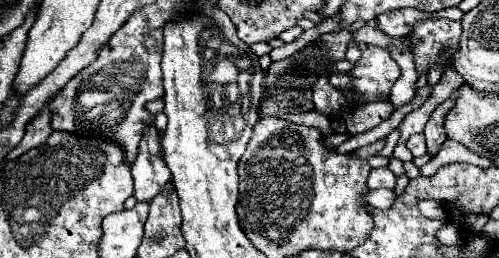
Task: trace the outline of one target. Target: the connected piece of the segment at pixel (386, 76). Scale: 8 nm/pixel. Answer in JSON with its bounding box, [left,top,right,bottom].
[347,46,401,102]

